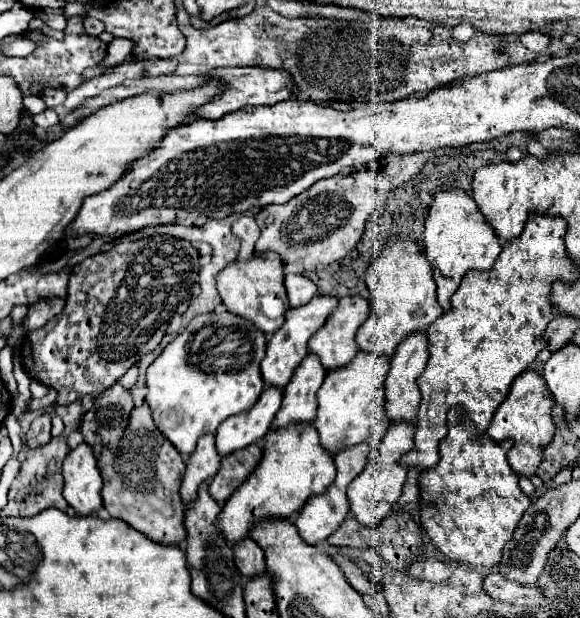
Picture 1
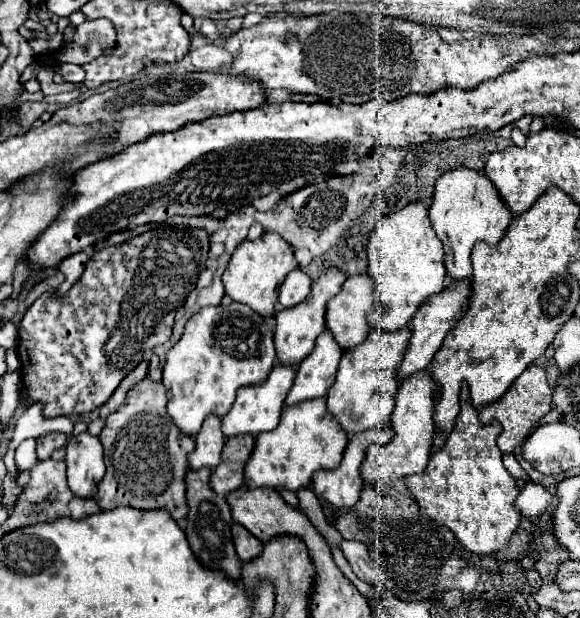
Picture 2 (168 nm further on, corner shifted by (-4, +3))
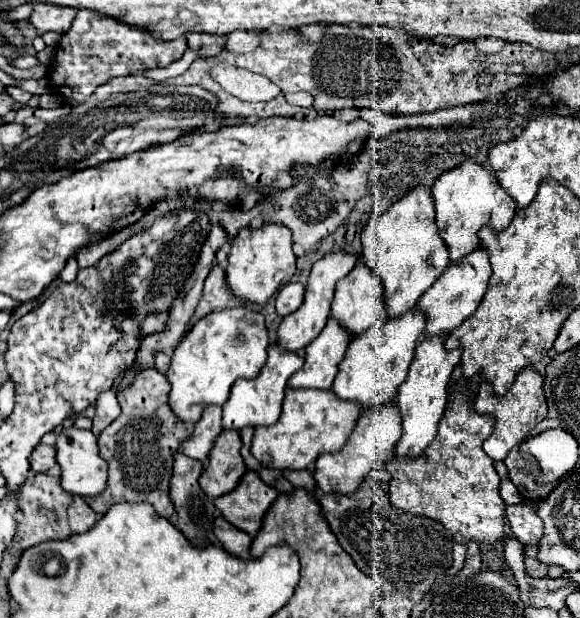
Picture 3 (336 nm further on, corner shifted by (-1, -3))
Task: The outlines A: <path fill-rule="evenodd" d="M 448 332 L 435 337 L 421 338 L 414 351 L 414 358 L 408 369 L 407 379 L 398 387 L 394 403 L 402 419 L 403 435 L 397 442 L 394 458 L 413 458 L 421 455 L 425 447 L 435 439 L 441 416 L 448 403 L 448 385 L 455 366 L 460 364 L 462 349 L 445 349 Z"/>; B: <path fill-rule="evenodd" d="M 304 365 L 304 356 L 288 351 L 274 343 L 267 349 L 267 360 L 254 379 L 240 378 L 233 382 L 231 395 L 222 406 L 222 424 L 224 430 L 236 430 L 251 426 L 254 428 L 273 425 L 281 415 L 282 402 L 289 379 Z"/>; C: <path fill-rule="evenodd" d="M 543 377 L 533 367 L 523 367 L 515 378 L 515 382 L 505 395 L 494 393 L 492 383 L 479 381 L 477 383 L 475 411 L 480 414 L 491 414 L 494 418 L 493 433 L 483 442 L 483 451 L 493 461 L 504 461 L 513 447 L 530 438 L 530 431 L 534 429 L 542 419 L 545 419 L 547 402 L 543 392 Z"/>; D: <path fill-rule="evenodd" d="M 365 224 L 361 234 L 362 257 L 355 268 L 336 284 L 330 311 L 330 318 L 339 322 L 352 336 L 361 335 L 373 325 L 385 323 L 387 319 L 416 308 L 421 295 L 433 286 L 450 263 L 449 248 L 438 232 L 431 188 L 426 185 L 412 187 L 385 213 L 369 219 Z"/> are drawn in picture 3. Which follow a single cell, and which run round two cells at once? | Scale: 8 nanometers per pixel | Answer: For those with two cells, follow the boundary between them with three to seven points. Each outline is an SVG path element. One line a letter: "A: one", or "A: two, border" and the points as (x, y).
A: one
B: one
C: one
D: two, border (359, 259), (381, 279), (384, 287), (383, 298), (386, 313), (389, 318)

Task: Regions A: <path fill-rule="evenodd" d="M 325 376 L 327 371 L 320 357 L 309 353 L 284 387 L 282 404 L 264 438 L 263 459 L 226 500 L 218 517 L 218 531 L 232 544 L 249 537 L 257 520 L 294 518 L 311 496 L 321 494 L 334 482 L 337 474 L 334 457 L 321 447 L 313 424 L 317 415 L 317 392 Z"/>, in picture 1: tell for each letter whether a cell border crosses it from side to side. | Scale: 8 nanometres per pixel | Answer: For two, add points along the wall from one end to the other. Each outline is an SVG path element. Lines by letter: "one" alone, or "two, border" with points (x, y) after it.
A: two, border (312, 423), (295, 422), (271, 429)

